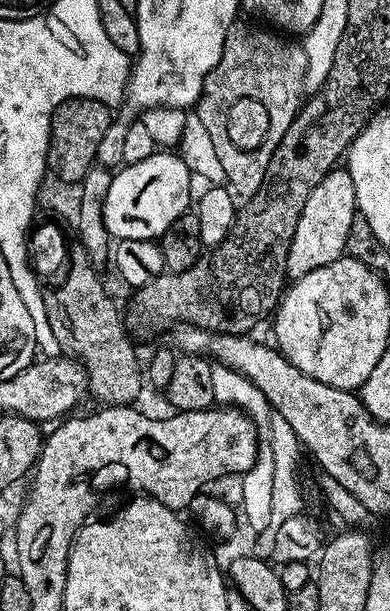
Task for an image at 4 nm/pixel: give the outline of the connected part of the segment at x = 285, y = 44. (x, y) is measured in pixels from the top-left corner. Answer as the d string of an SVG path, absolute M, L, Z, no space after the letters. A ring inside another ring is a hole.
M236 19L228 27L221 59L215 70L205 79L205 87L197 102L197 116L201 123L205 123L209 136L213 138L217 159L221 159L221 167L225 167L226 184L243 199L252 197L267 180L267 168L273 159L273 151L277 151L285 131L289 131L289 123L293 123L305 101L303 84L307 71L307 56L302 44L270 28L262 28L246 25L243 19ZM246 97L257 99L263 104L265 111L269 111L267 137L261 147L253 151L241 151L233 147L227 126L229 107L233 107L237 99Z

